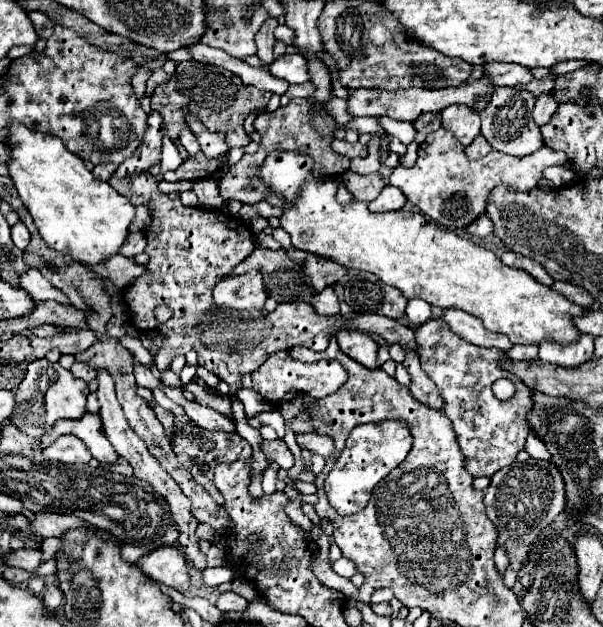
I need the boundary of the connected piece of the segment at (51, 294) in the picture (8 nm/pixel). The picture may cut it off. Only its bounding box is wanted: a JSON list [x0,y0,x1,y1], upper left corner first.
[21,268,71,306]

